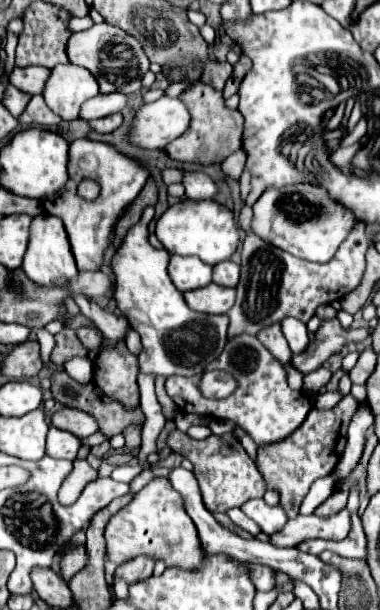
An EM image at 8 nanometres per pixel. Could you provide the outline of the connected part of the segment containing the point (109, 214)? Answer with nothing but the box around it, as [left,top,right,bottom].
[44,140,148,270]

